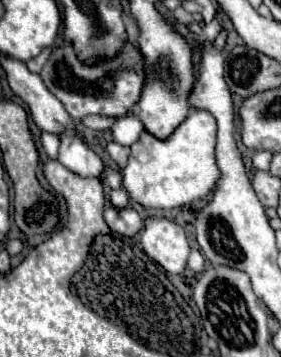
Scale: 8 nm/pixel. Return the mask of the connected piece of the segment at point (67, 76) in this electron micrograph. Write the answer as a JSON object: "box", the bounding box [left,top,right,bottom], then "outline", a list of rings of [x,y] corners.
{"box":[41,43,145,119],"outline":[[[63,43],[61,47],[53,49],[47,65],[41,71],[41,79],[45,87],[65,105],[65,109],[73,119],[81,119],[91,113],[107,115],[107,117],[127,115],[135,107],[141,95],[143,77],[145,77],[143,59],[133,43],[127,43],[121,55],[117,55],[117,59],[97,63],[95,67],[85,67],[77,59],[73,47],[69,47],[69,43]]]}

